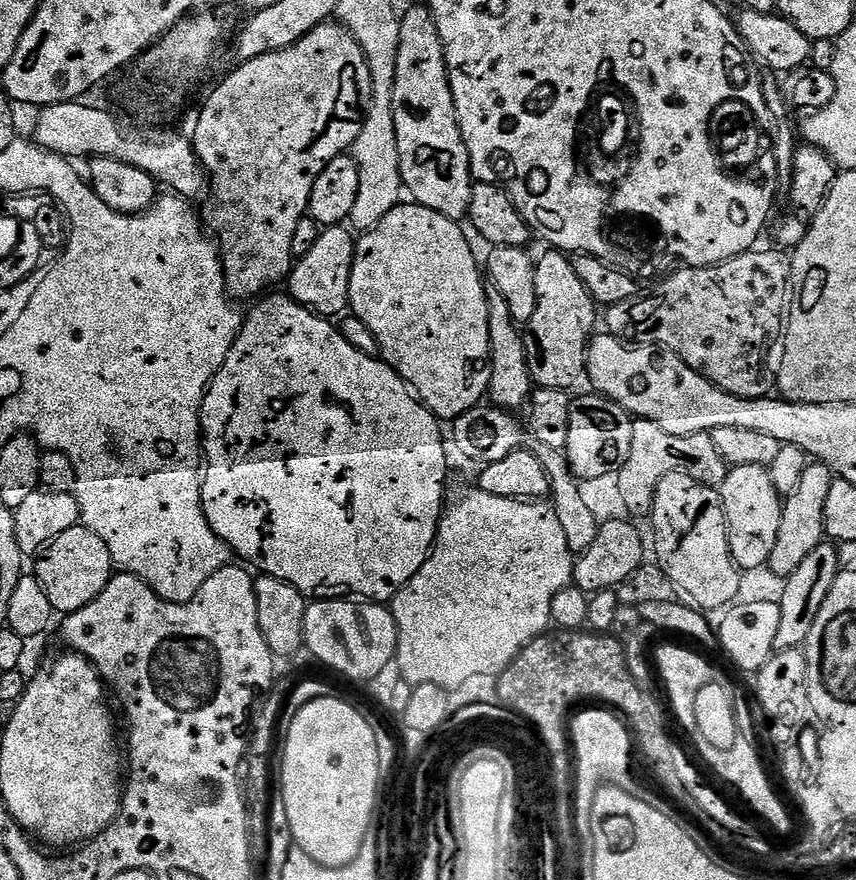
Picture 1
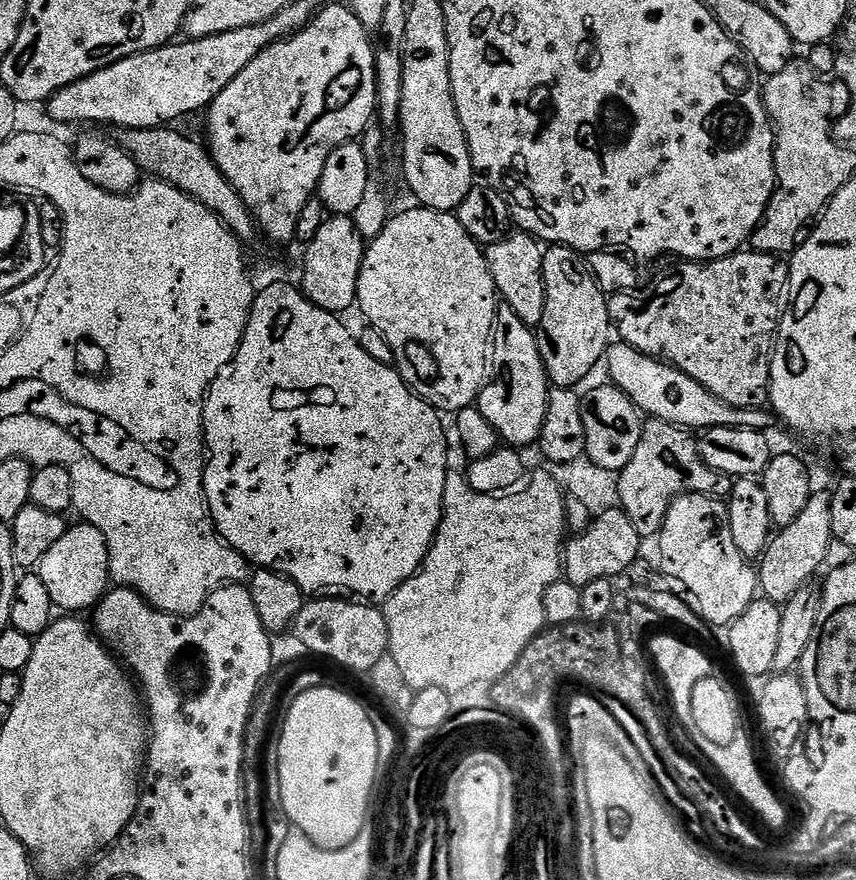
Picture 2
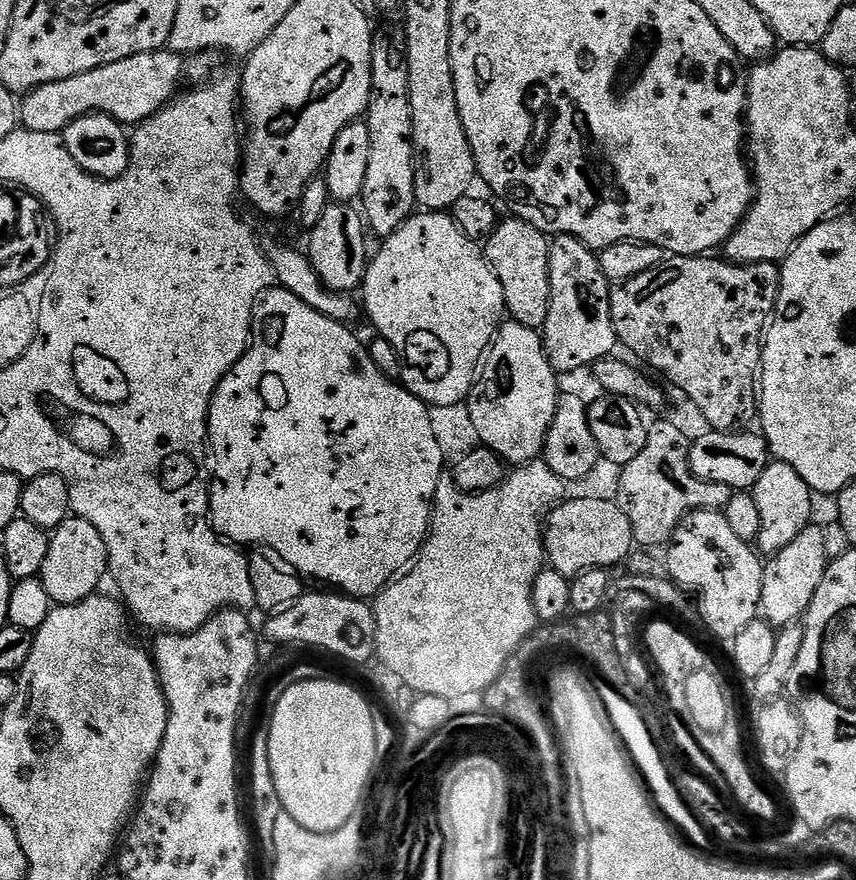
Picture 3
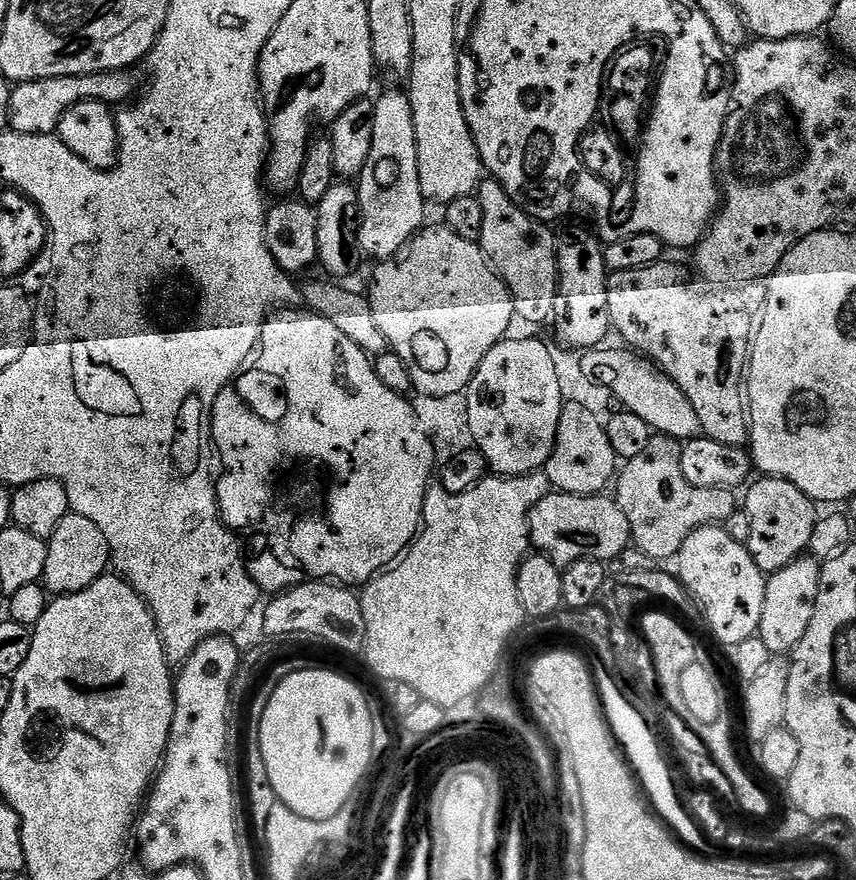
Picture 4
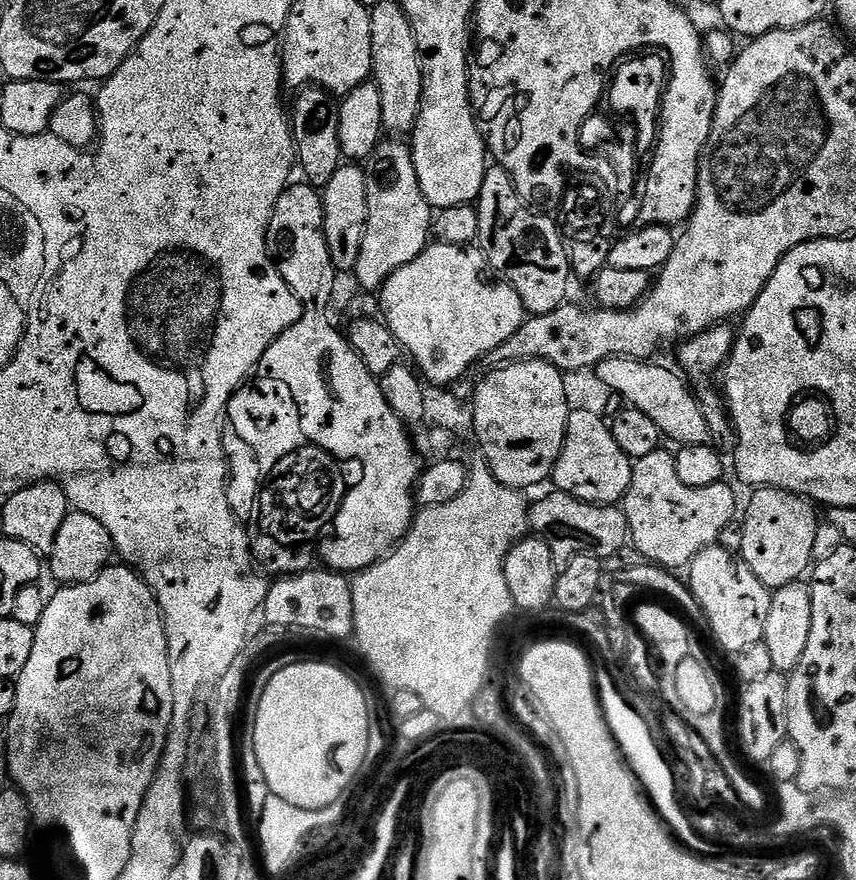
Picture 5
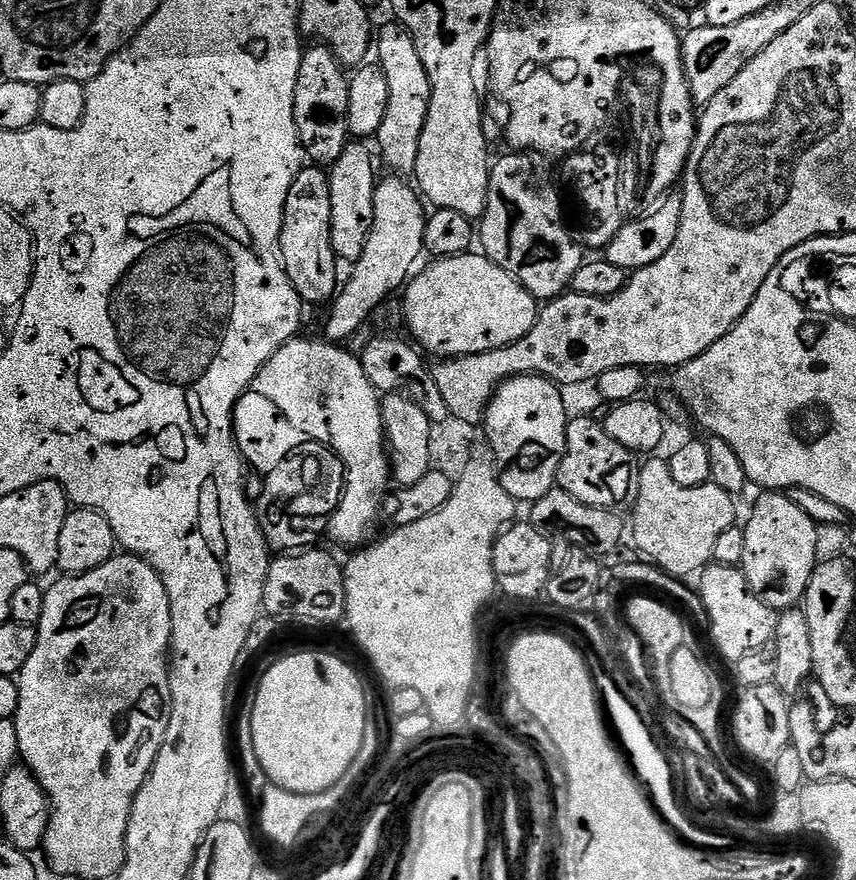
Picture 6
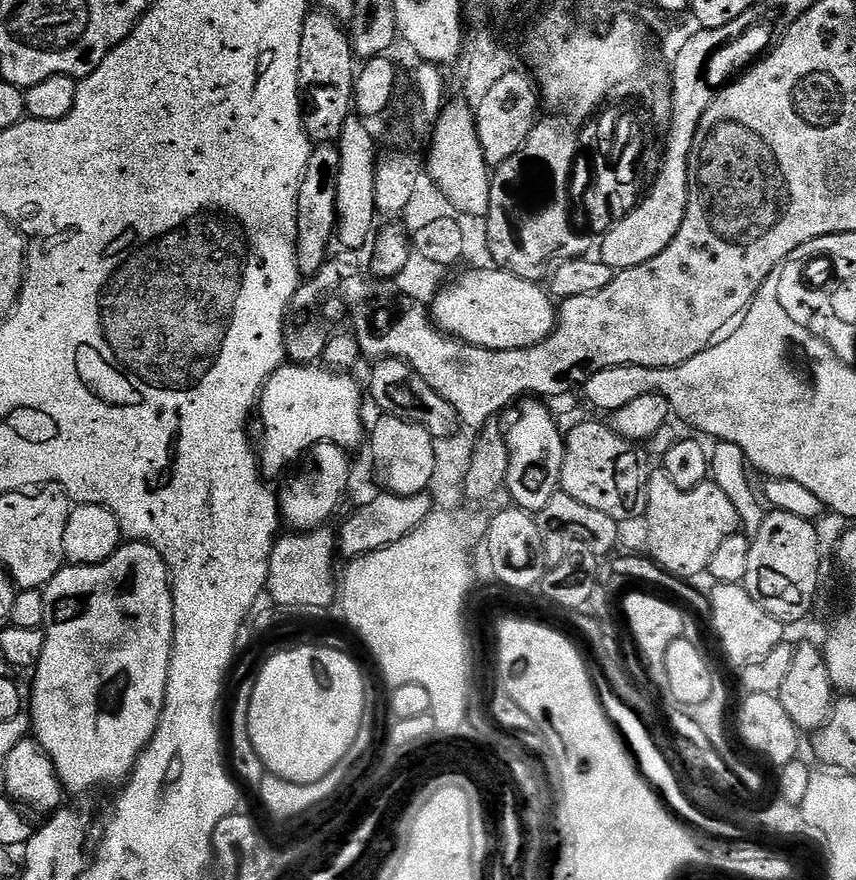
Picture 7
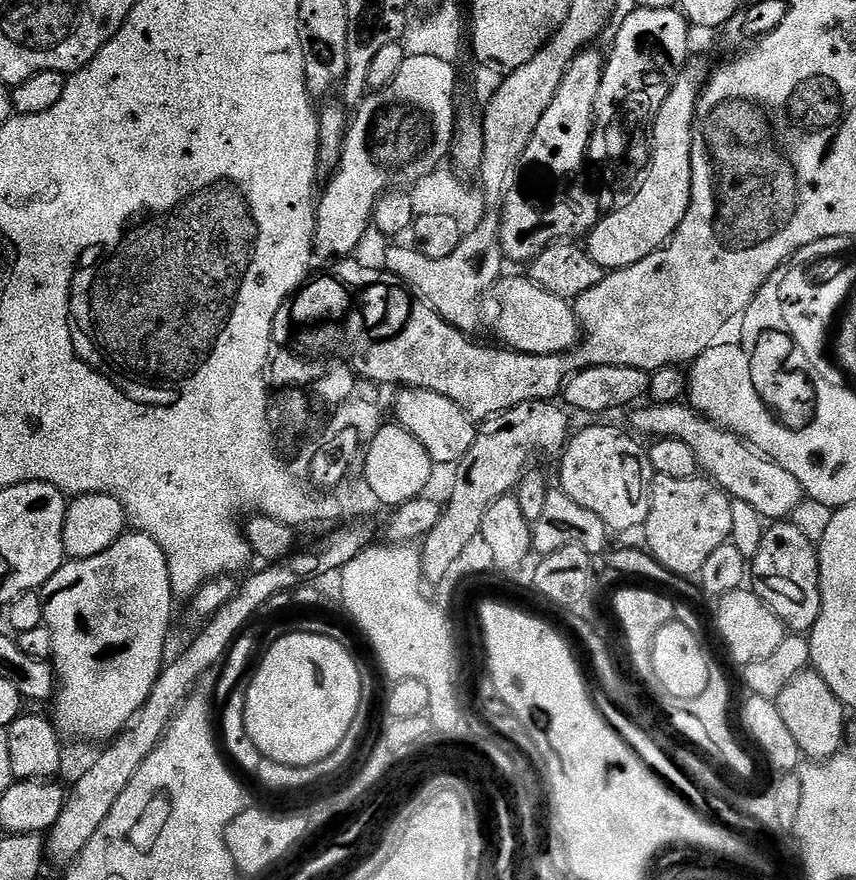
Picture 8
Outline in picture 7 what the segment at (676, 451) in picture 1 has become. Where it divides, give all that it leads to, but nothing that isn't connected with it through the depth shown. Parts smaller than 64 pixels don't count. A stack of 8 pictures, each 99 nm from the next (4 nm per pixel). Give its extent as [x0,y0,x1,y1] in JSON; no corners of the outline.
[643,470,740,578]

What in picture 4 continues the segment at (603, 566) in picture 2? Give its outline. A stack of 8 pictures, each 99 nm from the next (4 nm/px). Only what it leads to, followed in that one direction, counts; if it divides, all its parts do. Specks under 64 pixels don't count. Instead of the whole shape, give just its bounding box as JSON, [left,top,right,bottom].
[528,491,632,569]

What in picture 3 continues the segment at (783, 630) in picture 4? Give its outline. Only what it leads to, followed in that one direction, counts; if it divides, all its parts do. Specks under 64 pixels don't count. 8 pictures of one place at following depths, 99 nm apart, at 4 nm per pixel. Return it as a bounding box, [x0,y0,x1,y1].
[760,526,830,630]

